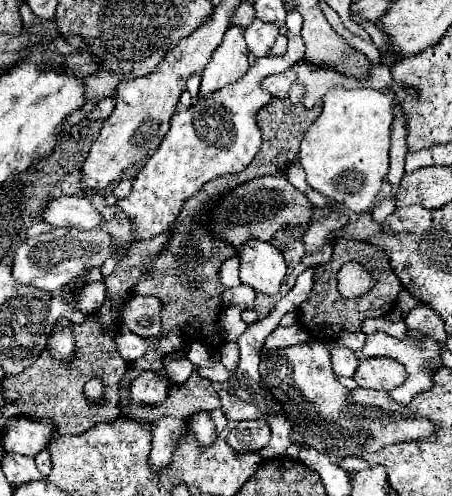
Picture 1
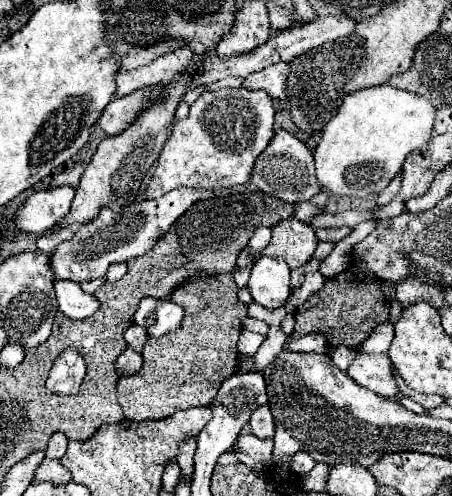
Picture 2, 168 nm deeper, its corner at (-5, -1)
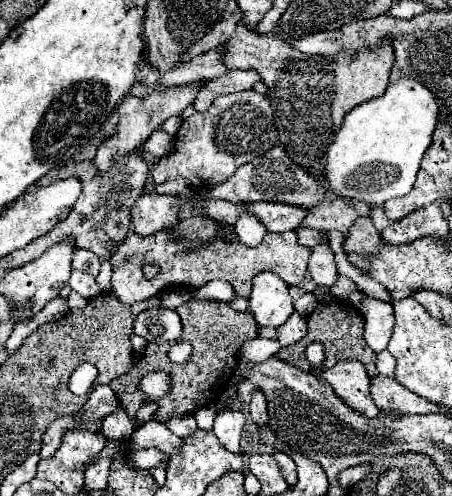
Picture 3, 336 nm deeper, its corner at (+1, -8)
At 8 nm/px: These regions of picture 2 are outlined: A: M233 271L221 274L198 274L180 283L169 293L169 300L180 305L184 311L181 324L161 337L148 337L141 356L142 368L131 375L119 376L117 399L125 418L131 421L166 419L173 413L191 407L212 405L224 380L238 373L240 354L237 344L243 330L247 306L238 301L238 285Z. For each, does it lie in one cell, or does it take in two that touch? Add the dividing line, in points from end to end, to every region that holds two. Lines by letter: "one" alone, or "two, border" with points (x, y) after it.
A: one

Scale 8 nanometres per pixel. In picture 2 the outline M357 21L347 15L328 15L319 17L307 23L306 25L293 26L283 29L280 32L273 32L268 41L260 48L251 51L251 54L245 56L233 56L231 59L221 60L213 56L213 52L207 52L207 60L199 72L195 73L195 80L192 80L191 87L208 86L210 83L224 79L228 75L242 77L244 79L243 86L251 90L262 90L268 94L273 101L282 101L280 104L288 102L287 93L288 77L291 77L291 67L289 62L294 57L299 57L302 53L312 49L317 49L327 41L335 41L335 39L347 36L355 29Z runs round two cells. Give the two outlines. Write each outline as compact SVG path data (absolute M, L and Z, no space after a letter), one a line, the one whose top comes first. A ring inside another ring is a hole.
M328 15L319 17L306 25L293 26L280 32L273 32L264 45L260 45L260 48L254 49L251 54L245 56L233 56L231 59L221 60L221 58L213 56L213 52L207 52L207 60L204 61L199 72L195 73L195 80L192 80L191 87L208 86L210 83L228 77L228 75L244 79L251 73L267 69L270 65L292 62L294 57L299 57L309 50L317 49L327 41L335 41L337 38L347 36L353 32L356 24L357 21L347 15Z
M281 62L270 65L267 69L251 73L244 78L243 86L251 90L262 90L268 94L273 101L282 101L280 104L288 102L287 93L288 77L291 77L291 67L289 63Z

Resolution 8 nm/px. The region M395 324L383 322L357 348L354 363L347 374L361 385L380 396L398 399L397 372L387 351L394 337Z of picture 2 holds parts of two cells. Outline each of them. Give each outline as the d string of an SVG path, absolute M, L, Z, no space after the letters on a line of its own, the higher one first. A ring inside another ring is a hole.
M389 321L383 322L375 332L371 333L357 348L357 352L364 354L387 353L390 343L394 337L395 324Z
M357 352L347 374L361 385L380 396L398 399L397 372L387 353L364 354Z

